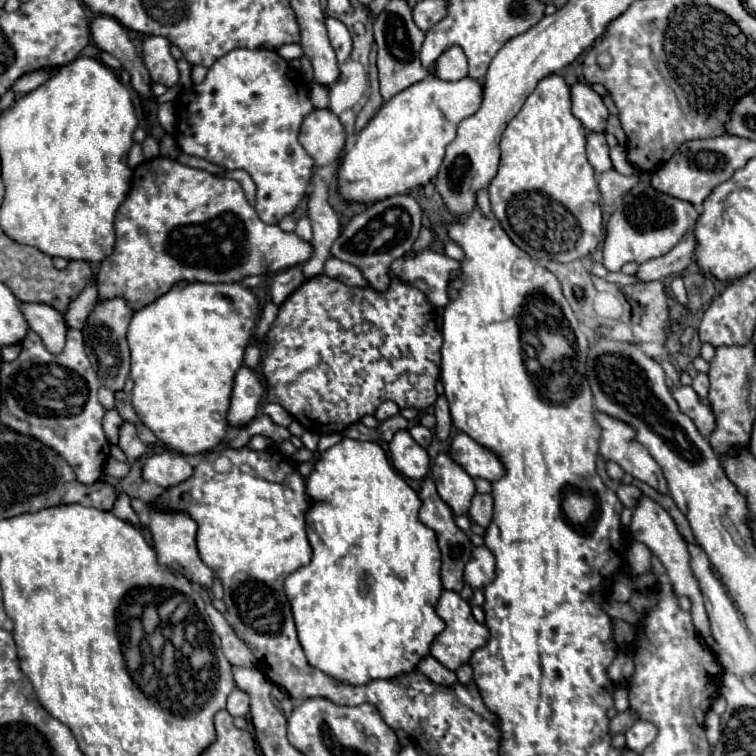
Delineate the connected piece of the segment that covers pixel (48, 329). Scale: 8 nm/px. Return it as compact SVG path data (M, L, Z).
M22 303L22 313L30 329L40 335L50 353L60 353L64 349L66 323L56 309L42 303Z

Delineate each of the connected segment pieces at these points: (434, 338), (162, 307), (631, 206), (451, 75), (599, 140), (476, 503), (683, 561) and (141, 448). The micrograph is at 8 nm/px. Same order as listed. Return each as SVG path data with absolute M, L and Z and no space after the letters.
M318 275L314 279L308 279L306 283L302 283L280 307L278 317L274 327L268 331L268 343L270 343L270 351L264 355L262 359L262 375L266 379L266 395L270 403L280 403L306 431L324 435L324 433L342 433L348 425L360 421L364 415L374 415L374 411L378 409L378 405L382 401L394 401L400 409L406 407L416 407L416 409L428 409L430 405L434 405L438 393L436 393L436 379L438 379L438 351L442 345L442 335L436 327L434 321L434 307L428 303L426 295L406 283L402 283L400 279L394 279L390 283L392 287L386 293L378 293L372 287L364 287L364 289L352 289L346 287L344 283L336 281L336 279L328 279L326 275Z
M176 283L152 305L134 313L128 327L132 357L132 407L138 419L170 449L182 455L200 455L224 439L228 431L228 407L236 371L242 367L244 345L248 345L258 317L256 297L238 283Z
M646 189L642 193L628 193L620 199L614 213L606 223L604 237L604 267L608 271L620 271L626 263L644 263L654 257L666 255L696 223L698 213L692 203L668 197L666 193L656 193L656 189Z
M460 47L448 49L436 61L436 77L440 79L460 79L466 75L468 75L468 61Z
M588 133L586 153L588 153L588 161L596 173L604 173L604 171L612 169L612 161L610 161L608 151L610 151L610 147L606 143L604 133Z
M476 493L472 497L472 505L470 505L470 519L480 525L480 527L488 527L492 521L492 507L494 507L494 497L492 495L480 495Z
M642 497L640 503L634 509L634 515L632 515L630 535L636 541L642 541L662 561L662 565L664 565L664 569L666 569L666 573L670 577L674 593L676 595L684 595L684 597L688 597L692 601L692 619L694 619L696 629L702 635L710 635L710 621L708 621L708 615L706 615L706 609L704 609L702 591L700 591L700 585L698 585L698 581L696 581L696 577L692 573L692 567L690 567L690 551L688 551L686 541L678 533L674 519L656 501L652 501L650 497Z
M124 421L120 427L120 441L118 447L128 455L128 463L136 461L140 455L146 453L146 445L136 435L136 425Z

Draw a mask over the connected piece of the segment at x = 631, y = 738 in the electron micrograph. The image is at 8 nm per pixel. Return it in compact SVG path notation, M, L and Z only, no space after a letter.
M636 721L632 725L632 729L626 731L626 747L638 755L642 755L642 751L654 741L658 729L648 723L648 721Z

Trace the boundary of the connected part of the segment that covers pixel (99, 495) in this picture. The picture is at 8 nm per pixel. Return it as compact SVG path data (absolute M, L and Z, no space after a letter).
M96 481L94 485L90 485L88 493L90 493L90 499L88 499L90 507L96 507L96 509L102 509L102 511L112 511L114 501L116 501L116 491L110 483Z

